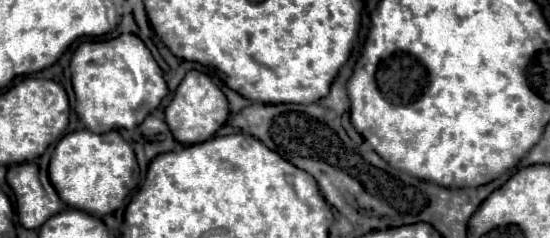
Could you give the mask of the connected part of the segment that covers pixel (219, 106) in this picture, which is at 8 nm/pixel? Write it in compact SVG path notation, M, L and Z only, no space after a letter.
M190 70L180 82L164 114L166 114L166 124L178 142L200 144L200 142L210 140L220 130L220 126L224 126L228 118L228 100L224 92L210 80L208 74L200 70Z

